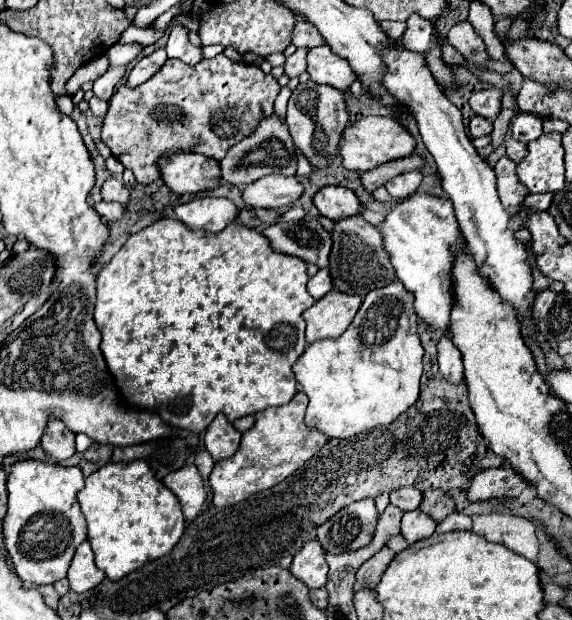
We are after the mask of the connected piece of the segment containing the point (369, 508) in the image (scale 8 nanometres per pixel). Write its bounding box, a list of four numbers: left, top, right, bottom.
[318,498,378,552]

